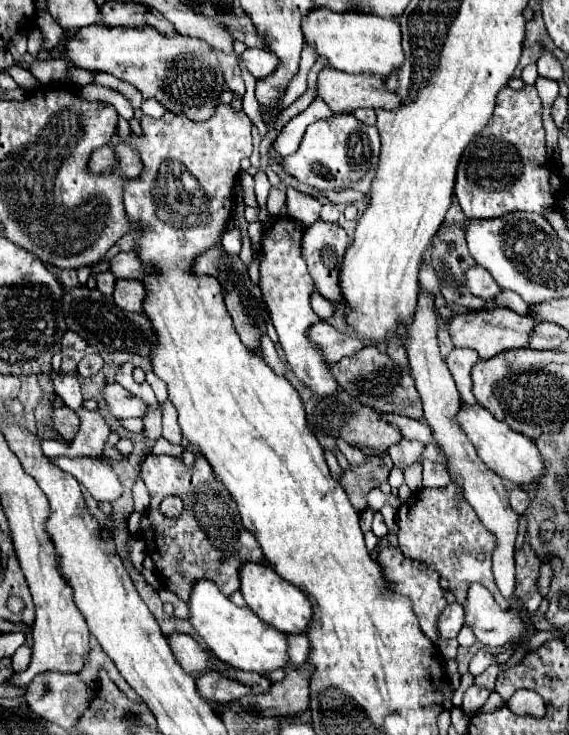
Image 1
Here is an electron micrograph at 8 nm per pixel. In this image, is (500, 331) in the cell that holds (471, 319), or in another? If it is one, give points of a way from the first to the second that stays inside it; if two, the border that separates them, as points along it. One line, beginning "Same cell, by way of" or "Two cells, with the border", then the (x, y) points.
Same cell, by way of (486, 331)

